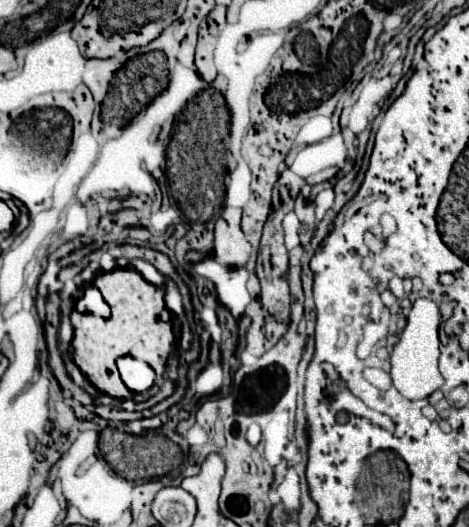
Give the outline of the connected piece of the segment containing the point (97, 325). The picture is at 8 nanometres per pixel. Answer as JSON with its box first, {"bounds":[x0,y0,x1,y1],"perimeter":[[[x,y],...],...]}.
{"bounds":[73,268,175,398],"perimeter":[[[117,268],[113,270],[115,272],[115,280],[121,280],[121,292],[115,292],[115,306],[109,306],[111,308],[111,316],[109,318],[93,318],[89,314],[79,314],[83,316],[83,322],[79,318],[79,322],[73,322],[73,328],[75,328],[75,336],[73,336],[73,360],[75,364],[79,366],[79,370],[85,374],[85,378],[97,388],[101,390],[103,394],[111,396],[111,398],[131,398],[131,390],[119,380],[119,372],[117,372],[117,366],[115,366],[115,360],[119,356],[135,356],[135,358],[143,358],[145,362],[163,362],[163,372],[165,372],[165,366],[167,366],[167,358],[173,350],[173,340],[175,340],[175,334],[173,334],[173,328],[169,322],[161,322],[159,314],[161,310],[165,308],[165,290],[161,286],[153,286],[149,284],[137,270],[133,268]]]}

